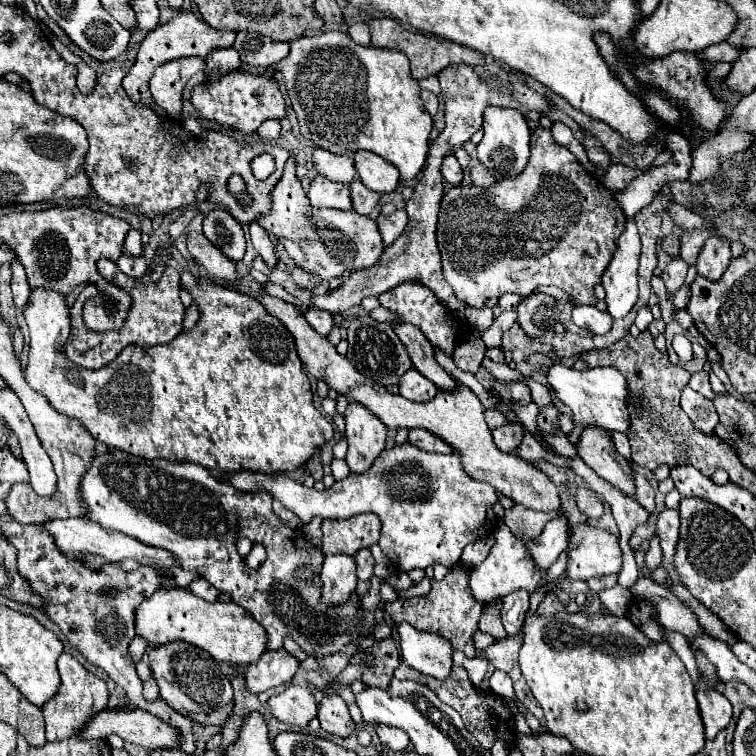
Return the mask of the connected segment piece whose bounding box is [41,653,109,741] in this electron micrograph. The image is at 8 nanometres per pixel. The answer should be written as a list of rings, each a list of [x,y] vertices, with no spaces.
[[[63,653],[57,659],[57,669],[61,675],[59,691],[41,707],[45,723],[47,723],[47,741],[59,741],[75,735],[91,715],[103,711],[107,707],[107,685],[103,679],[87,671],[73,655]]]

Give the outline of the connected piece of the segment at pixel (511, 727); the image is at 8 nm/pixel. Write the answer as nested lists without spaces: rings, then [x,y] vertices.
[[[453,667],[451,669],[451,675],[447,679],[431,679],[431,677],[425,677],[425,683],[437,693],[437,697],[447,703],[449,707],[453,707],[455,711],[461,713],[463,717],[463,723],[465,727],[469,729],[469,733],[485,747],[485,749],[491,749],[493,743],[497,739],[501,739],[503,743],[507,743],[509,747],[511,745],[517,745],[517,733],[515,733],[515,715],[511,713],[509,709],[509,703],[495,695],[493,691],[479,691],[469,675],[467,675],[467,669],[465,667]]]

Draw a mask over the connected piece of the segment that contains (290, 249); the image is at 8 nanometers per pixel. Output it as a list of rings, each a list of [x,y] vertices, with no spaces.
[[[288,159],[286,164],[283,177],[275,185],[275,191],[271,191],[271,211],[261,215],[257,223],[277,237],[298,267],[321,277],[323,281],[331,281],[345,271],[371,267],[383,253],[383,241],[377,223],[371,217],[359,215],[355,211],[311,207],[299,179],[295,177],[295,161]]]

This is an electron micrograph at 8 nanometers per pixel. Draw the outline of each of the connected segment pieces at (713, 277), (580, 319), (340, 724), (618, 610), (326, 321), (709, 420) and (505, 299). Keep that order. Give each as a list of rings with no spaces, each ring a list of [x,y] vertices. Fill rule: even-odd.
[[[715,235],[715,237],[709,237],[697,257],[697,273],[707,277],[709,281],[717,281],[727,265],[731,261],[731,247],[729,247],[729,241]]]
[[[579,305],[573,307],[571,313],[571,321],[579,327],[579,329],[587,329],[593,335],[605,335],[611,329],[611,315],[607,315],[607,311],[597,311],[593,305]]]
[[[325,697],[319,703],[317,719],[321,721],[321,729],[339,737],[349,737],[357,725],[349,715],[349,709],[341,697]]]
[[[615,585],[613,589],[601,591],[599,597],[601,597],[603,607],[605,607],[611,615],[615,615],[615,617],[625,617],[625,615],[629,615],[629,605],[631,605],[631,599],[633,599],[633,595],[631,595],[629,589],[625,589],[625,587],[621,587],[621,585]]]
[[[309,309],[307,313],[305,313],[305,319],[309,321],[309,325],[319,333],[319,335],[323,335],[323,337],[327,337],[329,333],[331,333],[331,329],[333,329],[333,315],[331,313],[327,313],[327,311],[319,311],[319,309]]]
[[[685,387],[681,393],[681,409],[689,415],[693,425],[703,433],[711,433],[719,423],[713,403],[703,395],[699,395],[697,391],[693,391],[691,387]]]
[[[507,293],[504,294],[503,297],[499,297],[499,305],[501,305],[501,309],[511,311],[511,309],[515,309],[515,307],[519,305],[519,301],[523,299],[524,297],[521,297],[521,295]]]

